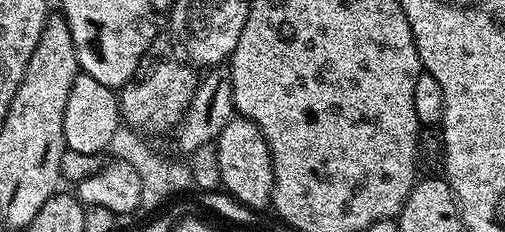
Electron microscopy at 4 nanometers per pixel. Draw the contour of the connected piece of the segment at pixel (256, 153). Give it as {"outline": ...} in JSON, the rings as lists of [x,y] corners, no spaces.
{"outline":[[[234,115],[215,141],[221,188],[252,210],[270,207],[273,198],[273,156],[261,128],[253,120]]]}

